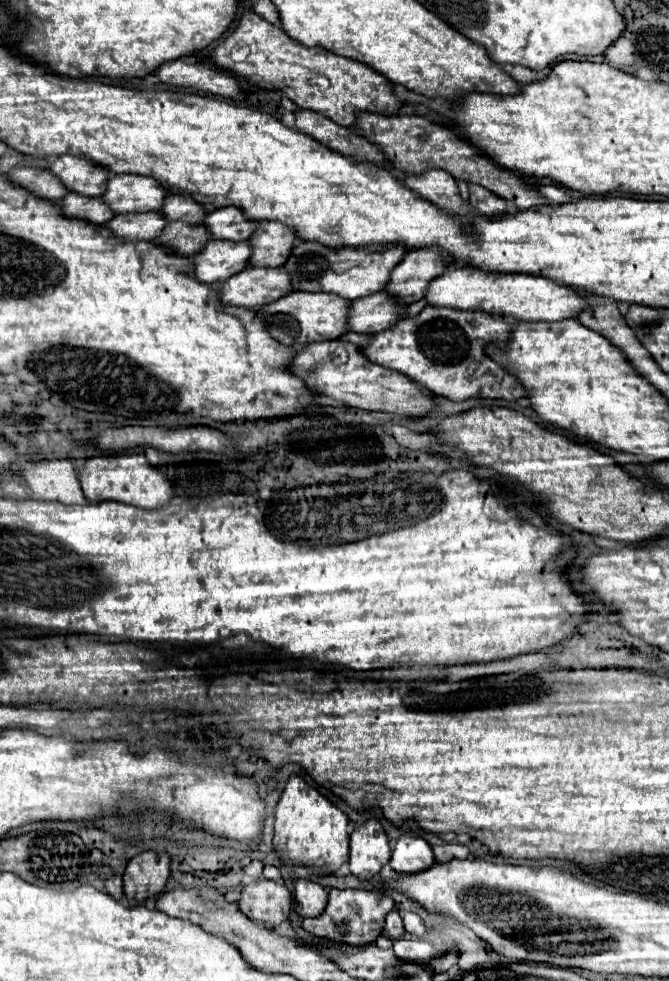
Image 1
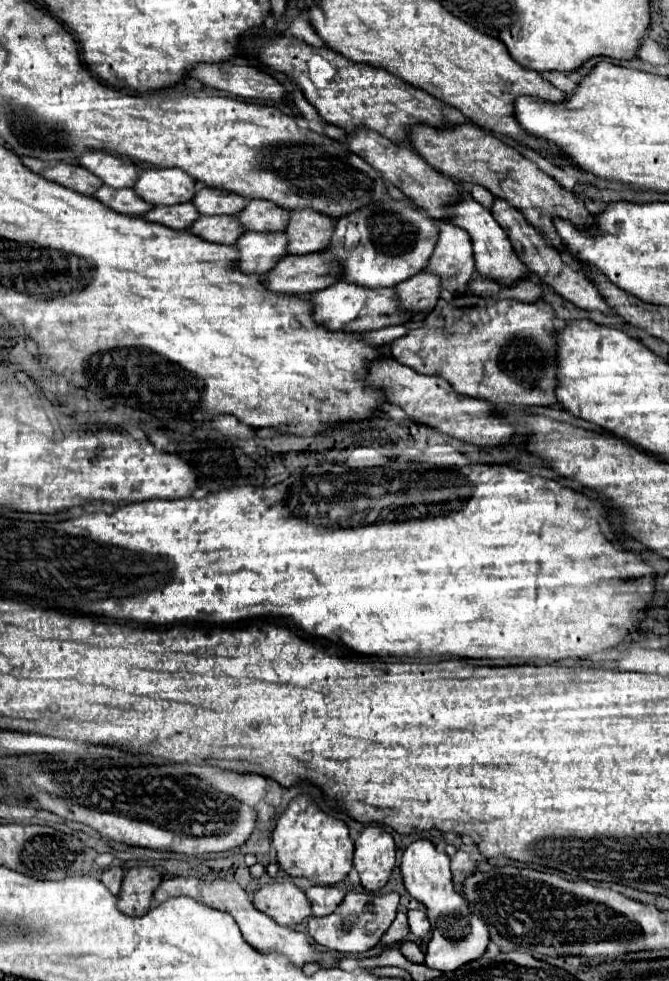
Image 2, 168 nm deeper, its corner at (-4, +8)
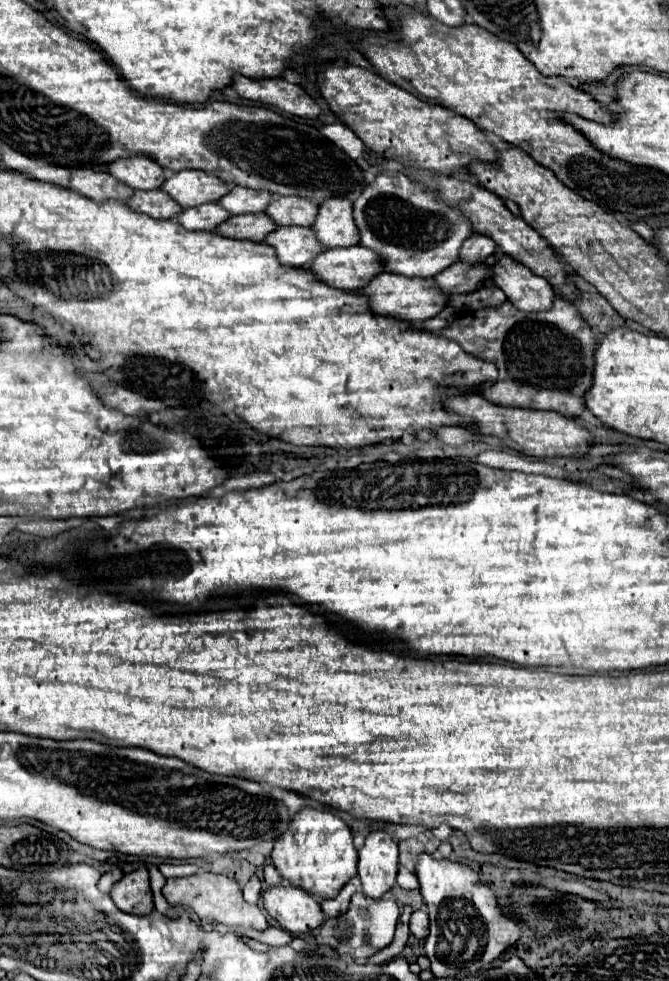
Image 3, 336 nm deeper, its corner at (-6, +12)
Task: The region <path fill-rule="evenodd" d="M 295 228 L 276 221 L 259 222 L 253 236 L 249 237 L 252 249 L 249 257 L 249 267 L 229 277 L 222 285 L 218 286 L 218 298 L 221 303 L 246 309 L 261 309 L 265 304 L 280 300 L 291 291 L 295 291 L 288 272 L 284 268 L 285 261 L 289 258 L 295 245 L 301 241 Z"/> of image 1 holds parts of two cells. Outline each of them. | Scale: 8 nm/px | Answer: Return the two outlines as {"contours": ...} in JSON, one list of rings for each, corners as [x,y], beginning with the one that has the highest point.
{"contours":[[[[276,221],[259,222],[249,237],[252,249],[249,267],[284,267],[295,245],[301,241],[295,228]]],[[[247,267],[218,286],[221,303],[246,309],[261,309],[295,291],[284,267]]]]}

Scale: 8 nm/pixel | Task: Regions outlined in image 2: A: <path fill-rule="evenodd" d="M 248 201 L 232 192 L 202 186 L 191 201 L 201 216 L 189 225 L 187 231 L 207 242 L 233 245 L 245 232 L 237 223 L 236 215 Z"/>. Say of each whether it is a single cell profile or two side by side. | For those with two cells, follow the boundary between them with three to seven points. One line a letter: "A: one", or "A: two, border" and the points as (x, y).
A: two, border (201, 215), (233, 214), (235, 216)

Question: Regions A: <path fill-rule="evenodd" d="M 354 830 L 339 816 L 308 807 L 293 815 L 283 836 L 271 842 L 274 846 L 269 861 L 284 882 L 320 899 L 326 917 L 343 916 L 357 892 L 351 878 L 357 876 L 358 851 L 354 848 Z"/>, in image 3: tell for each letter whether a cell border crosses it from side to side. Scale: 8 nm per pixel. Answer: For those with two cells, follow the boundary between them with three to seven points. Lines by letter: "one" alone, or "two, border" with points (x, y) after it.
A: two, border (350, 882), (333, 898), (322, 898), (320, 900)

